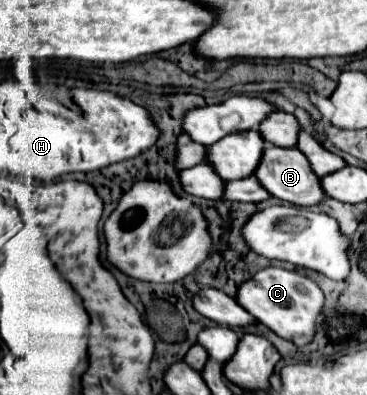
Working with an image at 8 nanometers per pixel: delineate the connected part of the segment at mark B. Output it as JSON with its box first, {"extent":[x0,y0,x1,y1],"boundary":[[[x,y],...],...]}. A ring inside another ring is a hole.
{"extent":[255,145,327,207],"boundary":[[[267,145],[263,159],[255,171],[257,179],[261,181],[261,185],[277,199],[289,201],[293,205],[299,207],[311,207],[311,205],[319,205],[319,201],[323,201],[327,195],[323,193],[323,187],[319,185],[319,177],[315,175],[315,171],[311,169],[309,159],[299,151],[299,149],[285,149],[285,147],[277,147],[277,145]]]}

